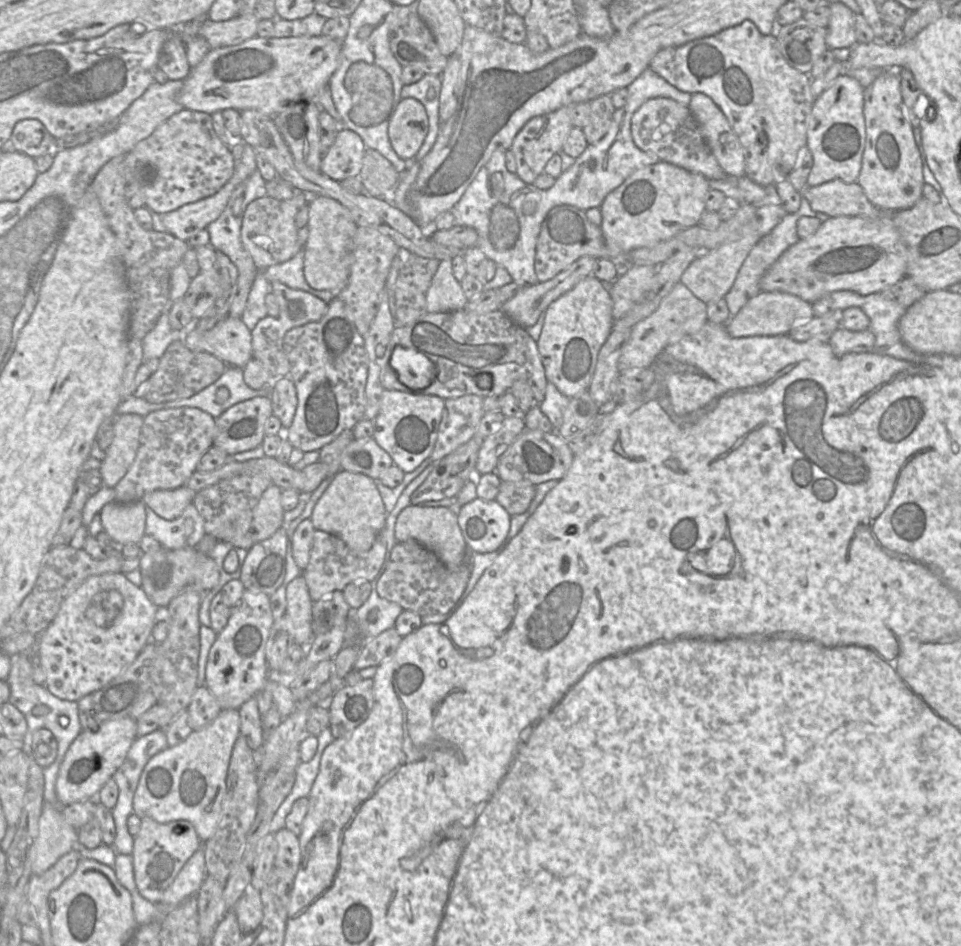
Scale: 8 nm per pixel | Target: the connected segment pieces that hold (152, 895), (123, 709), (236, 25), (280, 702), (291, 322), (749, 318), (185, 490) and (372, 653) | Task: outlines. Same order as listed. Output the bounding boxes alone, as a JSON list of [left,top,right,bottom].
[[133,818,202,903],[78,591,201,731],[199,14,258,49],[204,589,296,719],[251,282,328,380],[725,291,814,338],[142,486,196,520],[354,627,402,670]]

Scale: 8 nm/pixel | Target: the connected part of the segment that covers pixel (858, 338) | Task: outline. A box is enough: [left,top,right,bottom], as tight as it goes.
[829,327,875,357]

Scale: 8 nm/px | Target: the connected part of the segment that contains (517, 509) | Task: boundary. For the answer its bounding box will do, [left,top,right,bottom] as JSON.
[495,481,536,515]

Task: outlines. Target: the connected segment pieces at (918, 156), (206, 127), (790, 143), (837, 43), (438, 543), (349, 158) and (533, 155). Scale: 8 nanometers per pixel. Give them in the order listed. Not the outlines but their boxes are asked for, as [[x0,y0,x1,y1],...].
[[857,70,924,210],[124,109,234,215],[649,20,816,187],[825,2,856,49],[394,505,467,568],[320,128,366,181],[510,105,576,185]]

